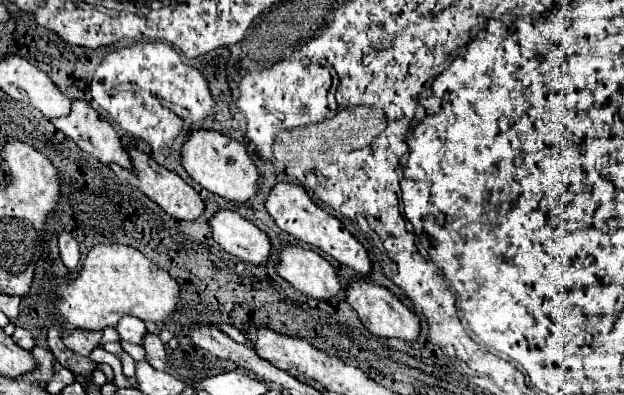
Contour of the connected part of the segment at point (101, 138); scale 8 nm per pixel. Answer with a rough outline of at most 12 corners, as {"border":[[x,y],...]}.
{"border":[[87,101],[51,123],[101,163],[131,167],[115,129]]}

